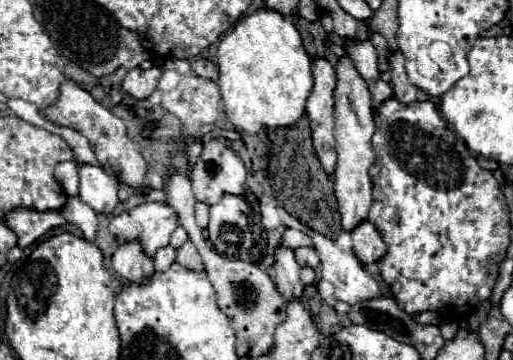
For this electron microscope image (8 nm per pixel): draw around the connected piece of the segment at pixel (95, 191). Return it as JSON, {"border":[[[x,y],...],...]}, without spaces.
{"border":[[[77,163],[79,167],[79,199],[87,203],[97,213],[113,213],[117,199],[119,183],[97,165]]]}

